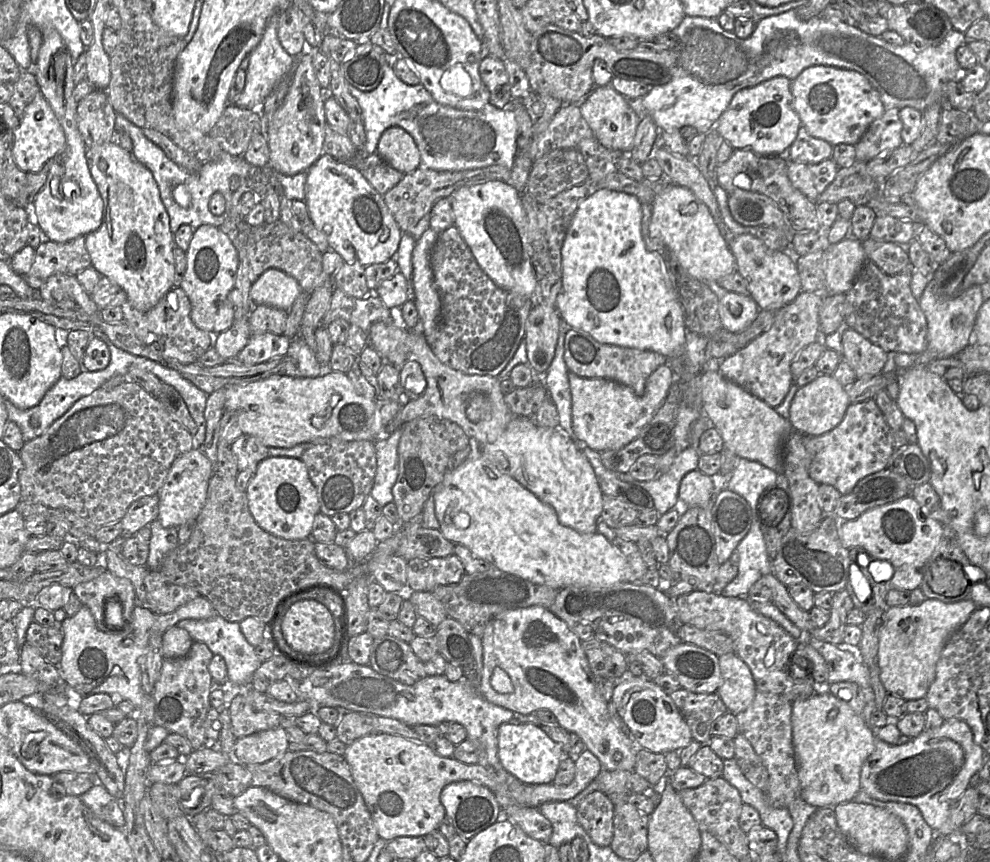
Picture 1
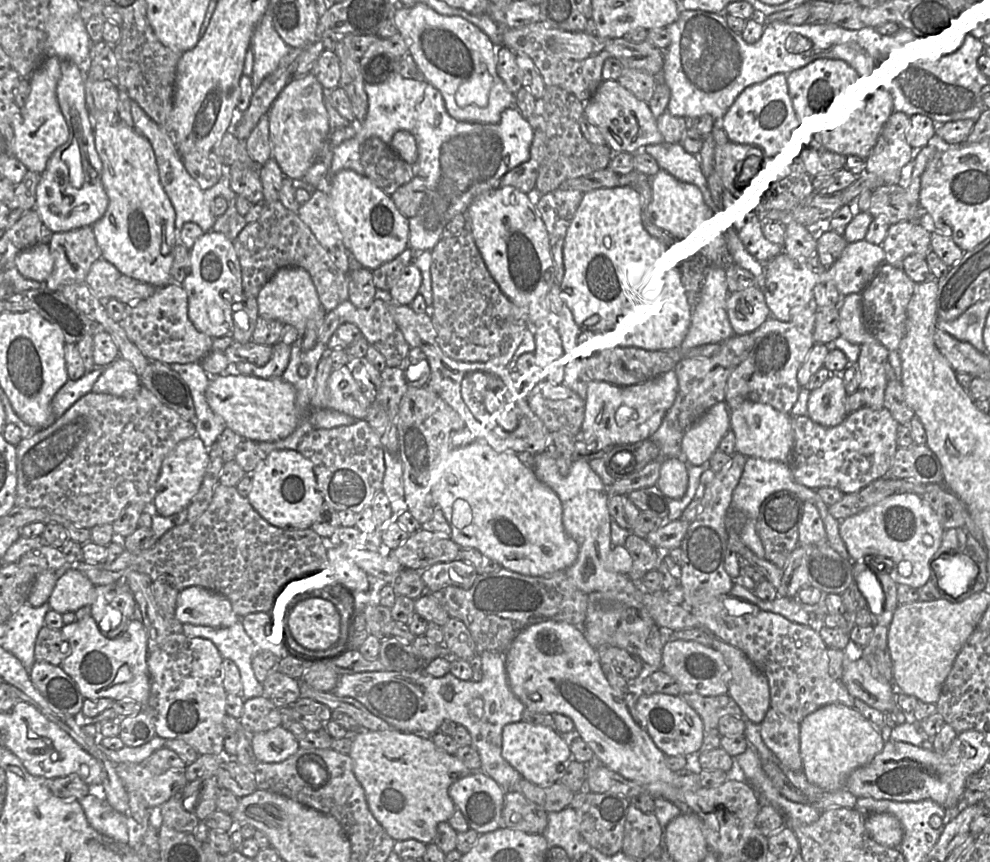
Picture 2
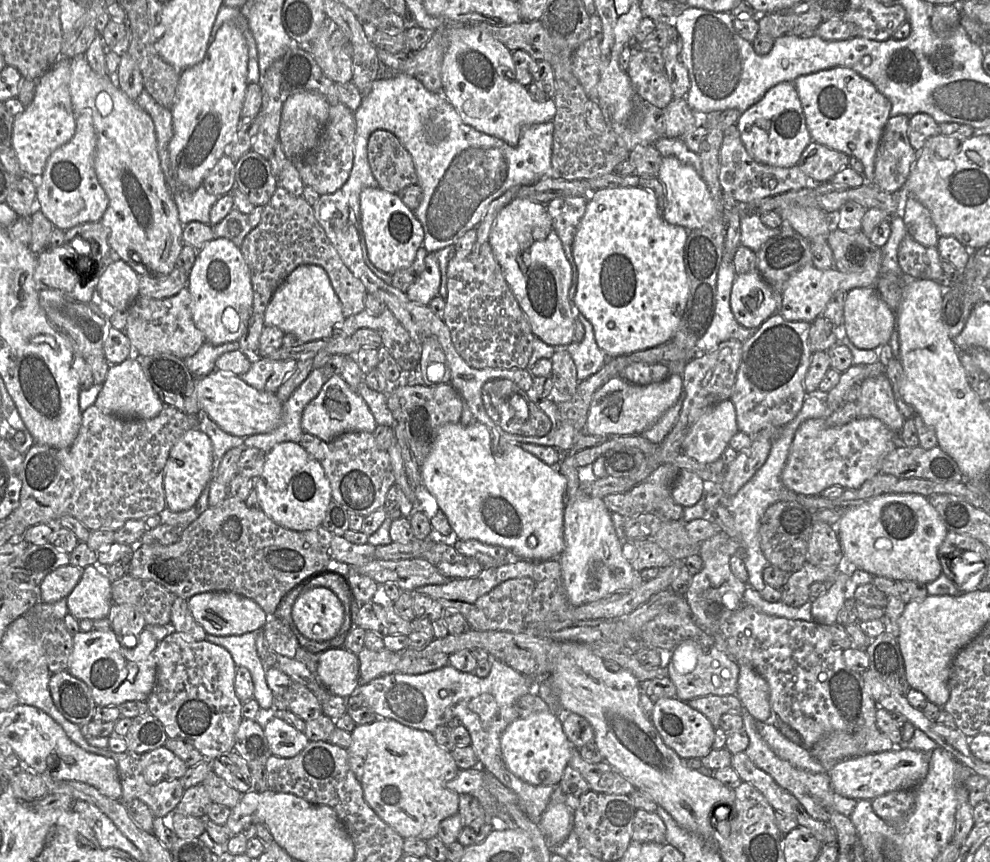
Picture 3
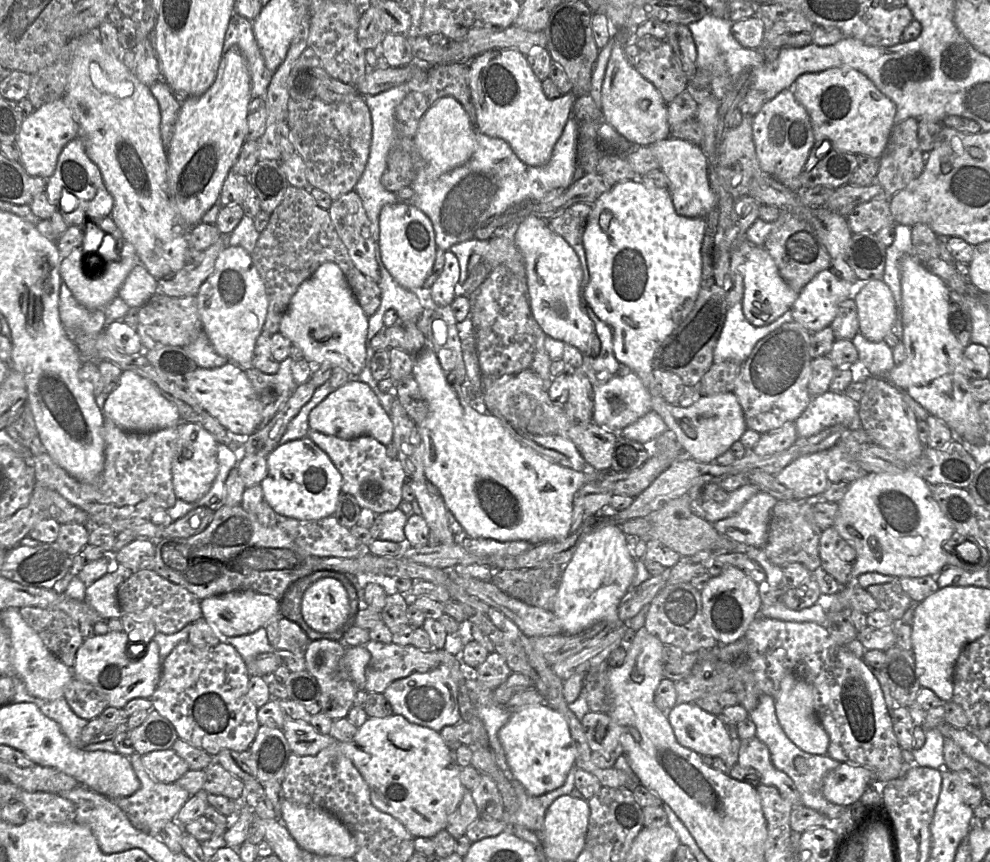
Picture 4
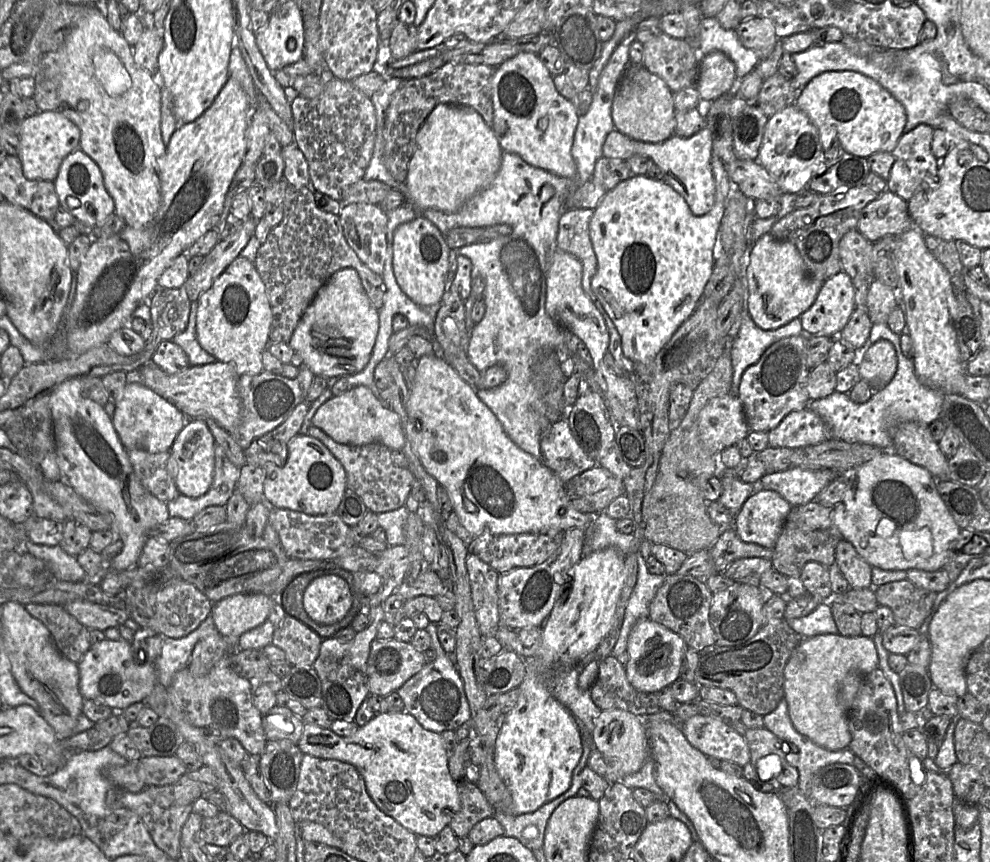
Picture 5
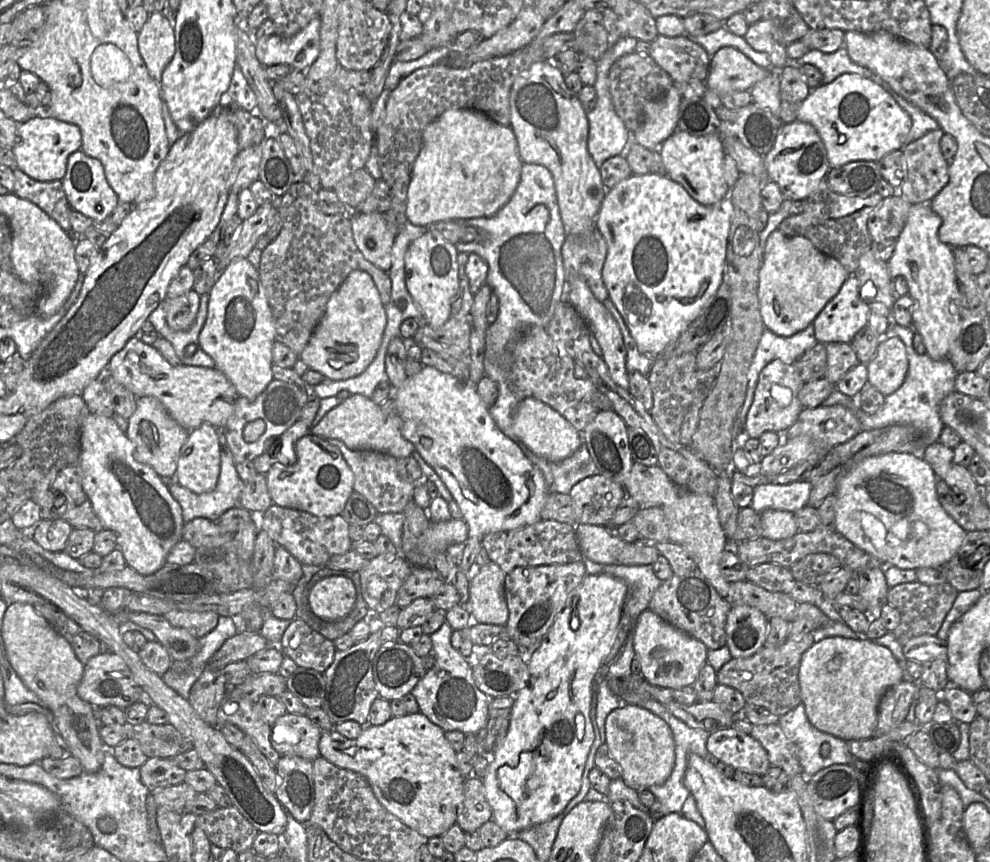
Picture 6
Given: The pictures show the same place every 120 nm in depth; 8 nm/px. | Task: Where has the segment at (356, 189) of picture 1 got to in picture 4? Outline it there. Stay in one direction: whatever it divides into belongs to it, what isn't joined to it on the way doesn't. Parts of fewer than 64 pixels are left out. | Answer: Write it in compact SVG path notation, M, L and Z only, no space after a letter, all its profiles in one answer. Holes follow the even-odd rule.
M403 202L385 205L379 214L379 250L384 267L402 287L413 291L423 287L431 274L437 252L431 220L418 208Z

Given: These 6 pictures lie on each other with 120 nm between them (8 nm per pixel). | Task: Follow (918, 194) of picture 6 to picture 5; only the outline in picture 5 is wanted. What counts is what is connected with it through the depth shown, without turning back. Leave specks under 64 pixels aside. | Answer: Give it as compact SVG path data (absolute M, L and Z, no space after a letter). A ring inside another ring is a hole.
M919 124L909 132L904 132L891 152L894 157L894 163L886 181L887 190L905 201L908 201L920 190L936 188L939 182L938 169L940 160L931 151L933 131L934 128L931 126Z

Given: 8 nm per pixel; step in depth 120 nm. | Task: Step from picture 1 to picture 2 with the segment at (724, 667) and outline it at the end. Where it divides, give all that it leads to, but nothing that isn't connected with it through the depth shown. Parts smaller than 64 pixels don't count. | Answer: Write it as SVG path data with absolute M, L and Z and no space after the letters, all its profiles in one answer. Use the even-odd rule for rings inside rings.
M713 637L712 646L722 656L729 668L728 692L743 712L744 719L760 724L771 707L770 689L766 676L750 661L740 649Z

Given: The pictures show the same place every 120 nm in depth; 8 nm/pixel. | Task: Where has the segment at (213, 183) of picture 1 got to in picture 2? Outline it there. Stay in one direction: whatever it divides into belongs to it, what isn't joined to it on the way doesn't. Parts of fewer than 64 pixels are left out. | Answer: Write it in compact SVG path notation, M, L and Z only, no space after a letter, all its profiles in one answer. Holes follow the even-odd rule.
M133 100L131 102L131 114L134 122L134 129L146 137L153 147L161 184L175 209L177 244L183 244L179 238L179 233L187 222L196 223L204 232L211 231L217 219L212 212L214 200L221 196L230 202L238 196L230 185L230 166L223 165L223 174L213 187L202 189L198 182L193 179L186 170L182 161L182 156L177 150L172 135L153 121L139 104Z

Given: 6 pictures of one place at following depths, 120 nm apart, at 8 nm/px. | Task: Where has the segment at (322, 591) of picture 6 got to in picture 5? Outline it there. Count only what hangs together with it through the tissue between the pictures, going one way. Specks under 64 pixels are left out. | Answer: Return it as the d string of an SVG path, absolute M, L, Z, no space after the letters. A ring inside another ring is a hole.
M331 574L315 578L303 593L303 608L317 624L333 625L340 622L353 605L348 582Z

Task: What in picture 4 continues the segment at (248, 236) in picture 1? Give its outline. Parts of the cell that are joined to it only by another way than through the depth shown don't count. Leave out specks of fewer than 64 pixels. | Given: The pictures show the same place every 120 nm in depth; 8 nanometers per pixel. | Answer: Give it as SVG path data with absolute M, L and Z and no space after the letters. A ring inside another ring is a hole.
M288 186L280 204L269 215L267 227L260 233L250 255L263 282L268 301L265 323L254 348L257 357L271 359L270 337L279 332L281 318L292 296L324 263L334 263L342 270L353 295L368 317L380 306L381 290L378 283L355 267L346 246L335 231L328 211L318 207L304 188Z

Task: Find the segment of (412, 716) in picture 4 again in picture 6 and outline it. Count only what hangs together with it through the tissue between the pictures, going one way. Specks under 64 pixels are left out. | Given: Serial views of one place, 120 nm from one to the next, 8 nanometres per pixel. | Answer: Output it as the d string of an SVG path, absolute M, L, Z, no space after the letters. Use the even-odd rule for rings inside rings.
M445 621L430 635L436 662L411 693L416 698L420 713L444 732L459 730L464 734L476 734L488 720L488 706L492 699L477 687L471 663L451 645L452 627Z

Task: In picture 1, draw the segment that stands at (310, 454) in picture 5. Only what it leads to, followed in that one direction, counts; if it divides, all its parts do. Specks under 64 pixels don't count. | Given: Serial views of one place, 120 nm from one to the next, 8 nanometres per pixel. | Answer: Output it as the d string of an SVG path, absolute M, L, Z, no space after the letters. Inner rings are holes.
M269 456L263 459L257 465L245 494L255 522L264 531L286 540L310 537L320 505L307 467L299 458Z

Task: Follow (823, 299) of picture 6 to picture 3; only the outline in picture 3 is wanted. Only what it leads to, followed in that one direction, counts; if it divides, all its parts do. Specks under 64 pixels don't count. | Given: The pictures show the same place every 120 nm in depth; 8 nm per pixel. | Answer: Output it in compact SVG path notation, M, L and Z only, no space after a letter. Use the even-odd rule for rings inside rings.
M758 271L739 274L731 288L730 306L739 324L756 329L777 311L776 294Z

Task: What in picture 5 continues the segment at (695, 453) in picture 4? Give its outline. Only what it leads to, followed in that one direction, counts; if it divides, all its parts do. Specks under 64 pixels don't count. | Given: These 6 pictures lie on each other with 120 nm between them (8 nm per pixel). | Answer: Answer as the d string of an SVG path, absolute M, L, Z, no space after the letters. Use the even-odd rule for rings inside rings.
M730 393L711 399L701 409L698 428L703 444L715 455L736 445L750 432L741 401Z

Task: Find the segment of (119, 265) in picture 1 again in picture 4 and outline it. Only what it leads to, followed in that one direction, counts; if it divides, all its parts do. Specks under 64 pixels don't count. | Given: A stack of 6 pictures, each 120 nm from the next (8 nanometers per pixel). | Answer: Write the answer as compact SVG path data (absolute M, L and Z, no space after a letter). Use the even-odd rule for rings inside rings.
M94 32L84 38L74 54L67 79L65 93L63 95L63 100L70 108L74 120L79 126L79 137L84 142L88 157L98 166L105 188L113 197L114 203L110 217L121 231L124 240L134 247L140 260L139 265L142 265L157 281L166 279L167 277L170 277L174 273L181 270L185 266L185 253L189 248L186 238L186 228L178 221L177 212L168 194L168 158L167 151L164 148L160 134L161 114L158 102L153 96L149 86L142 83L136 77L134 71L129 69L115 54L110 53L103 45L99 37L96 35L96 32Z

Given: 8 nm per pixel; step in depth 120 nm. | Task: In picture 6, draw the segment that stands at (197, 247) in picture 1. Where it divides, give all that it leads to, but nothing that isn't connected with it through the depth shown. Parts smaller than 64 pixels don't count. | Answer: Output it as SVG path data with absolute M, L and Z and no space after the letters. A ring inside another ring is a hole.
M236 258L209 292L208 313L199 334L201 348L235 387L240 397L255 400L274 379L272 346L274 320L257 270L247 258Z

